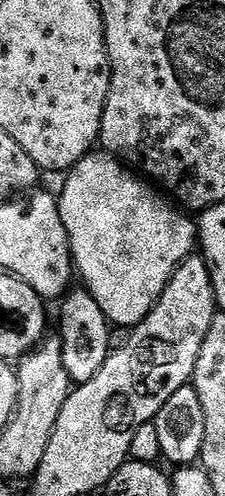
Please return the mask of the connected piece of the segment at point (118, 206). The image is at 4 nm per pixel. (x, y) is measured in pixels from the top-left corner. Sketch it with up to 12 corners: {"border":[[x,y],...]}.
{"border":[[118,157],[66,174],[82,284],[134,327],[197,245],[196,222]]}

